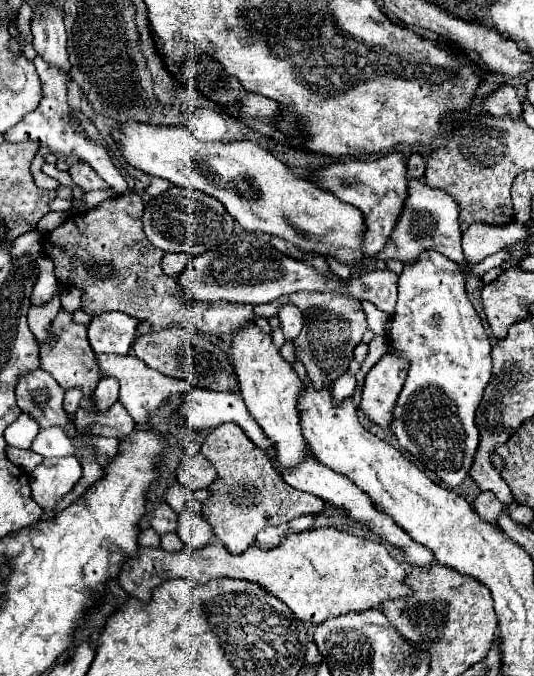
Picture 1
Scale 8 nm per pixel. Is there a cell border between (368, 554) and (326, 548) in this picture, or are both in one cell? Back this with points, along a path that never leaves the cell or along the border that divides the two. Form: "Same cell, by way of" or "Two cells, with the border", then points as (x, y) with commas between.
Same cell, by way of (347, 551)

